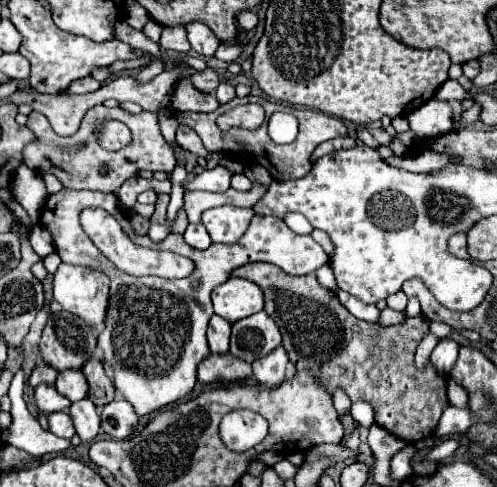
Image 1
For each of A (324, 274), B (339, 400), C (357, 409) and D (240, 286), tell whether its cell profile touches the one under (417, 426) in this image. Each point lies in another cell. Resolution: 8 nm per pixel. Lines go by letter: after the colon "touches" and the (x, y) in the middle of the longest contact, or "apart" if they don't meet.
A: touches (321, 284)
B: touches (344, 392)
C: touches (369, 405)
D: touches (256, 284)

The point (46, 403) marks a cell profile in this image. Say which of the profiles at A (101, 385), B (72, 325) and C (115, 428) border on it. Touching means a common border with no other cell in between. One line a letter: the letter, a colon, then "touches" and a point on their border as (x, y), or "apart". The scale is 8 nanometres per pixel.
A: apart
B: apart
C: apart

